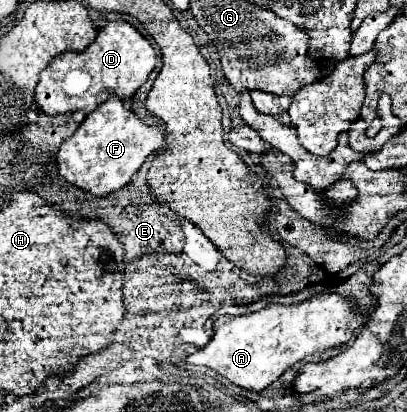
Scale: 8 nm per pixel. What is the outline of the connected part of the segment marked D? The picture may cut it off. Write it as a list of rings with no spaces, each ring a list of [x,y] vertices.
[[[113,21],[97,33],[85,53],[63,53],[63,57],[55,57],[49,67],[41,71],[41,81],[35,89],[37,109],[47,115],[73,111],[83,111],[89,115],[95,107],[107,101],[109,95],[103,95],[103,89],[119,99],[133,97],[135,91],[149,79],[155,63],[157,55],[151,43],[129,23]]]

